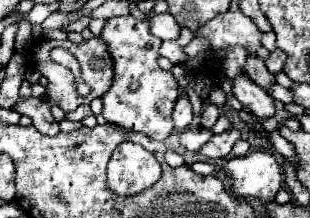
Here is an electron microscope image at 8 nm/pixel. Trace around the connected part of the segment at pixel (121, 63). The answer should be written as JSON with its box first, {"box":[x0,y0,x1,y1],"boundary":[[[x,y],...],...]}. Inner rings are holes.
{"box":[100,16,178,140],"boundary":[[[134,16],[108,20],[100,36],[106,40],[108,50],[114,58],[114,84],[102,96],[102,114],[106,122],[144,132],[154,140],[166,140],[173,131],[170,114],[178,99],[178,82],[170,72],[158,66],[158,50],[162,40],[150,34],[148,20],[138,20]]]}

